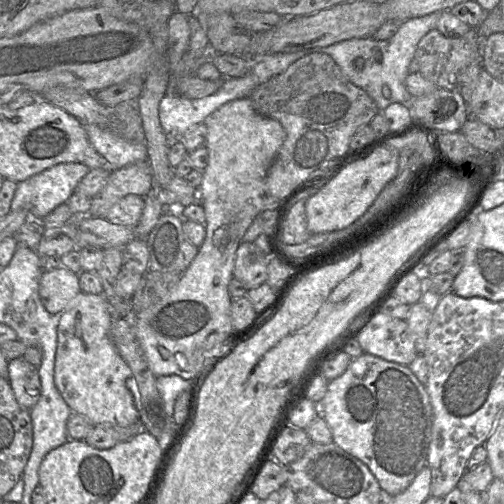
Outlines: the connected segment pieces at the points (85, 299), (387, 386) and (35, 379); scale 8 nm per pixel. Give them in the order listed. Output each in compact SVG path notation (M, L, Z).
M81 291L58 317L54 382L73 413L86 417L94 425L110 423L127 427L139 424L138 410L134 404L133 395L126 384L127 378L134 376L111 340L111 322L112 309L106 298L102 294L95 295Z
M363 353L351 359L341 376L329 381L323 400L317 405L332 432L333 442L366 464L382 491L390 496L404 491L427 465L432 436L433 409L425 386L407 365Z
M23 356L9 361L9 383L17 402L31 410L41 396L39 367L26 361Z

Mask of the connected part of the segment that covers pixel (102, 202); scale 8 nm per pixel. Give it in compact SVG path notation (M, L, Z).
M148 163L112 169L106 185L91 200L89 216L105 217L108 210L126 195L146 196L152 187Z

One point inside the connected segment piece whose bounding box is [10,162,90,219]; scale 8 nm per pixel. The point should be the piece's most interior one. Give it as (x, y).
(40, 194)

